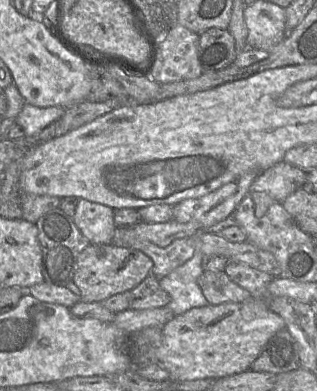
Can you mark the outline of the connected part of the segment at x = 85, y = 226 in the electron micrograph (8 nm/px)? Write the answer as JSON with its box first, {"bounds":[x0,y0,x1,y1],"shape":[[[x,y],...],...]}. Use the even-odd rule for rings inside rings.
{"bounds":[72,199,117,244],"shape":[[[79,199],[72,219],[90,244],[111,244],[117,230],[114,212],[107,205]]]}

